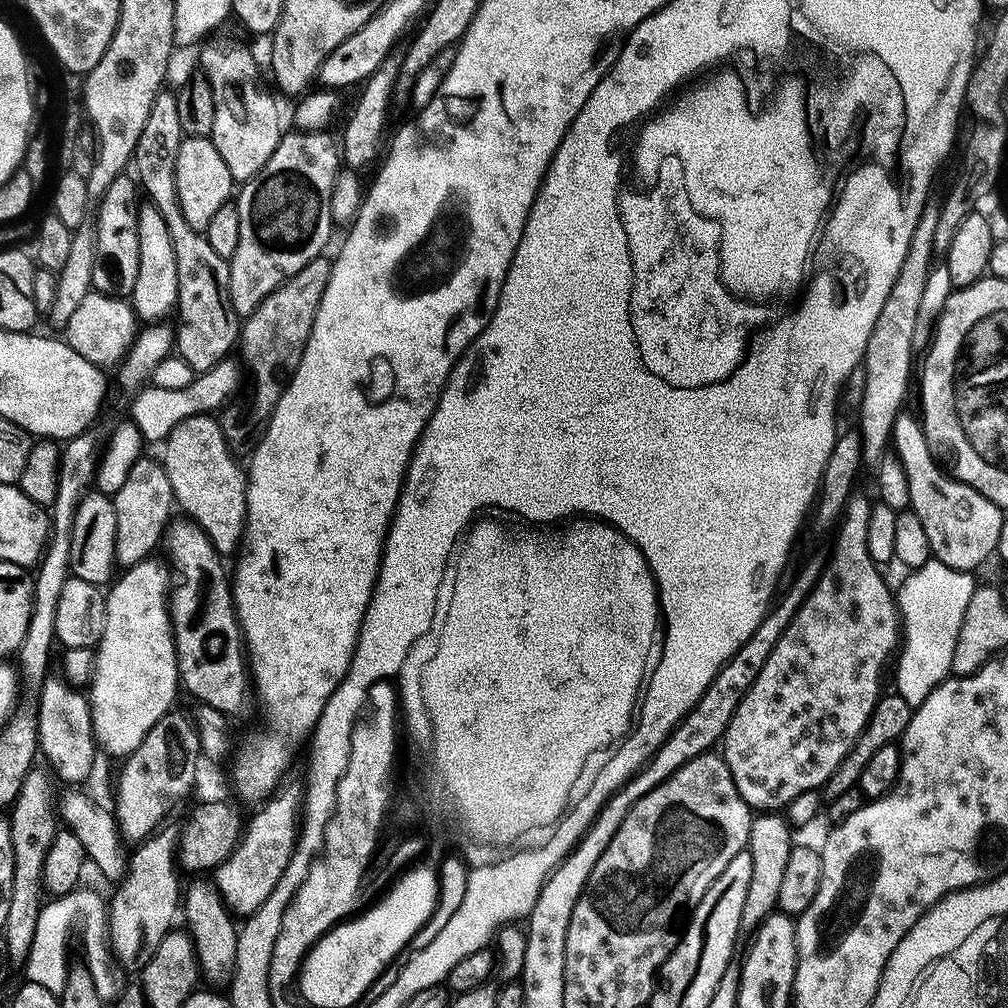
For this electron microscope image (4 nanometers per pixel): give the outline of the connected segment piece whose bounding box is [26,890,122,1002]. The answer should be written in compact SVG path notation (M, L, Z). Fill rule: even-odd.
M76 890L71 895L61 896L51 901L53 904L45 903L43 905L40 921L37 926L37 936L34 938L32 952L29 954L26 963L26 971L28 970L30 980L34 983L41 984L55 994L63 993L64 987L68 984L68 974L70 964L64 961L64 939L72 932L72 924L80 924L80 928L84 931L84 948L88 951L88 961L86 967L92 974L92 981L96 984L96 993L99 994L101 1001L112 1002L117 999L118 993L121 991L122 984L116 981L116 972L112 969L112 964L108 961L110 958L109 948L109 909L106 907L106 900L100 896L95 896L92 892L82 892Z

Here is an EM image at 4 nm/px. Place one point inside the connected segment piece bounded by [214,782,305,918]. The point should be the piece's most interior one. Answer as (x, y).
(258, 862)

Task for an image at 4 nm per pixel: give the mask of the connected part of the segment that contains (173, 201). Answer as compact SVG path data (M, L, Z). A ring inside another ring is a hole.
M168 90L160 93L155 100L151 110L150 121L146 130L143 131L142 138L136 147L134 157L134 170L139 185L143 193L148 196L149 201L155 205L166 219L166 224L170 230L171 240L175 244L176 260L184 260L184 256L179 256L180 252L188 252L188 244L196 240L201 233L194 231L186 216L182 212L181 200L178 198L177 190L177 158L178 150L181 149L185 139L184 131L181 128L181 119L178 115L178 104L175 93L168 93Z

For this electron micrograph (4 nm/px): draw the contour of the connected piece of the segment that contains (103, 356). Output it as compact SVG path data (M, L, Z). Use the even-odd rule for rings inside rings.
M93 291L78 306L74 318L70 318L66 329L66 341L78 354L82 354L87 362L95 364L103 370L115 369L124 363L132 350L138 335L138 317L135 308L128 300L119 300L117 296L103 296Z

